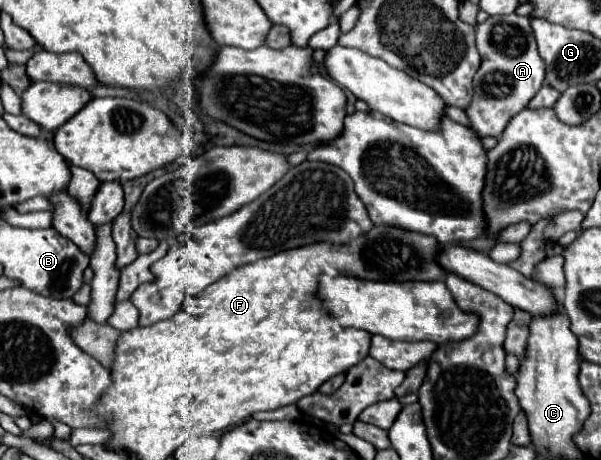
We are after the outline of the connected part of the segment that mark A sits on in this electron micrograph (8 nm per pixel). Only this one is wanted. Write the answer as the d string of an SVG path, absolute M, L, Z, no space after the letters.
M489 16L483 24L475 26L475 34L477 50L481 54L481 68L475 74L471 104L465 108L465 114L469 118L469 128L479 138L497 138L509 120L519 114L543 86L545 64L537 52L535 36L527 16Z

